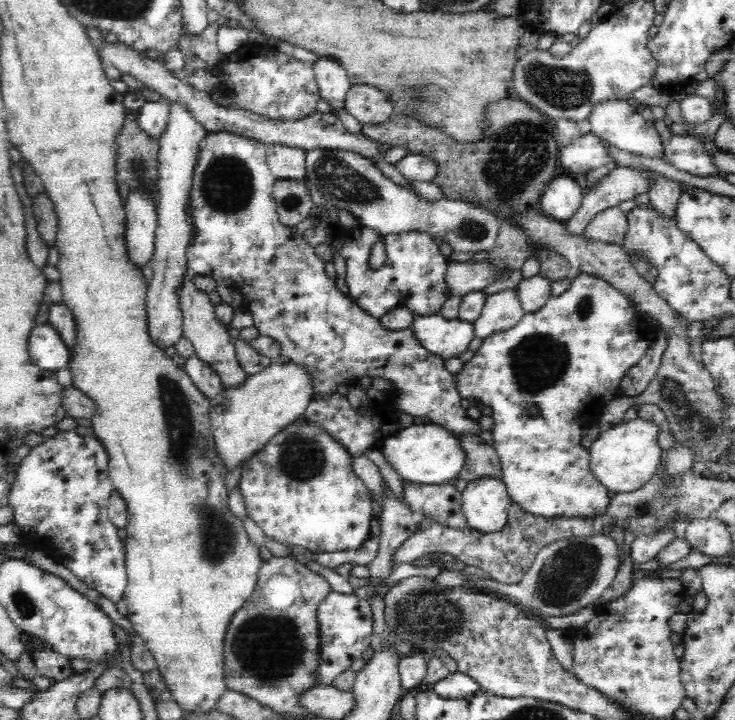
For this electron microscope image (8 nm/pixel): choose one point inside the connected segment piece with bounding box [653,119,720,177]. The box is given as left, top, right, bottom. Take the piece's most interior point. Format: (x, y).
(685, 152)

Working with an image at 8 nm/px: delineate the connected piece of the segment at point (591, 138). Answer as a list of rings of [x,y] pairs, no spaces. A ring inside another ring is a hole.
[[[592,131],[587,134],[580,134],[580,138],[574,135],[570,144],[560,146],[558,159],[560,166],[563,166],[567,175],[586,174],[593,167],[607,163],[612,156],[608,152],[605,141],[596,136]]]

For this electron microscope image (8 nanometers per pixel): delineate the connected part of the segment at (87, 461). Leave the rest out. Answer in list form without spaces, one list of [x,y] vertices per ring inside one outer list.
[[[75,430],[59,431],[53,438],[44,439],[30,454],[21,460],[16,470],[16,480],[9,487],[5,504],[12,507],[12,523],[21,528],[20,540],[24,544],[34,544],[44,540],[46,548],[58,558],[58,563],[70,569],[84,585],[98,591],[112,602],[123,598],[128,584],[125,565],[124,541],[119,537],[119,528],[113,526],[107,516],[109,496],[114,490],[112,479],[108,476],[108,454],[93,436],[79,436]]]

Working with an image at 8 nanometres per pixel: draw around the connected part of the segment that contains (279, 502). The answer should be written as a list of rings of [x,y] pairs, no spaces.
[[[300,418],[296,422],[292,422],[291,425],[286,426],[284,430],[275,434],[268,444],[264,446],[258,453],[251,457],[246,463],[240,466],[241,474],[237,480],[237,489],[240,491],[244,504],[246,507],[246,516],[253,520],[264,531],[266,537],[281,542],[285,545],[296,545],[307,548],[312,553],[331,553],[356,550],[360,545],[366,542],[369,534],[371,533],[371,521],[372,507],[370,506],[371,497],[368,489],[365,488],[364,483],[352,472],[352,460],[353,456],[348,453],[348,450],[344,449],[336,440],[332,439],[328,433],[324,433],[321,427],[314,422],[305,422],[305,418]]]

